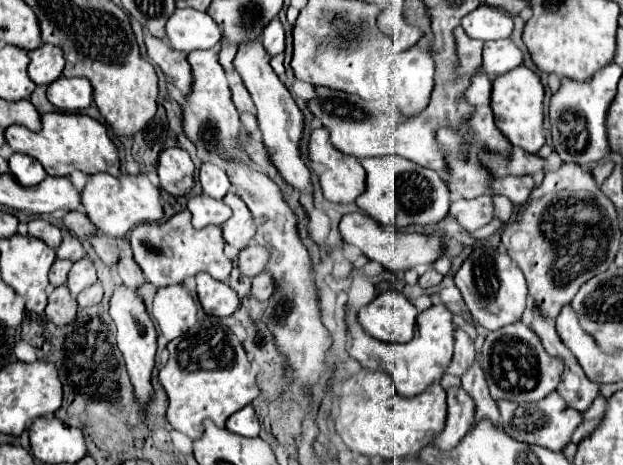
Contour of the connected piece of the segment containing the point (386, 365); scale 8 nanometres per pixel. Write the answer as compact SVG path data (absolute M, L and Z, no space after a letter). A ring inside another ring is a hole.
M433 305L425 311L421 311L419 317L417 317L415 335L405 345L383 343L383 341L377 341L375 337L371 337L371 335L367 335L361 329L361 325L357 321L357 313L353 309L347 309L347 319L345 321L347 321L349 333L353 335L349 355L353 359L357 359L367 369L387 371L393 377L397 391L405 397L413 397L417 393L423 393L429 385L439 381L441 375L443 375L443 369L449 365L449 361L453 357L453 343L455 343L453 341L453 333L455 333L453 313L445 305Z

